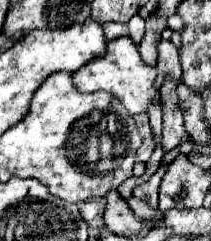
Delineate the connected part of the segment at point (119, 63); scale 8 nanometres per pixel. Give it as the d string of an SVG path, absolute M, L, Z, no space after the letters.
M120 36L120 38L108 40L104 56L92 58L82 68L74 70L70 76L72 76L72 82L74 82L78 92L104 90L104 92L112 94L130 114L146 112L146 108L148 108L148 104L152 100L160 100L160 92L158 92L158 88L154 84L156 68L142 62L142 58L138 56L136 44L128 36Z

